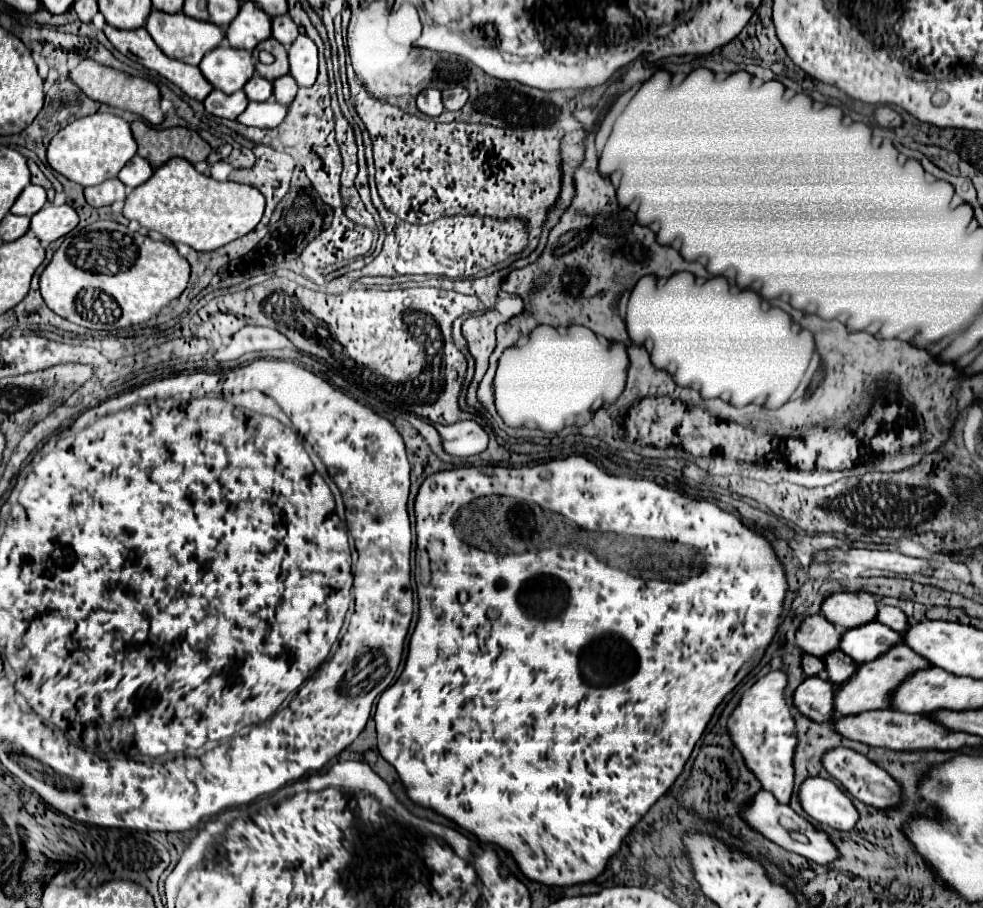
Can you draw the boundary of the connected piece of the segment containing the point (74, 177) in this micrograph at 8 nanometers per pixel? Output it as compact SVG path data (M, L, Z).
M94 113L84 119L76 119L68 127L60 129L48 147L48 163L54 171L66 179L90 187L106 179L114 179L120 169L136 155L136 141L130 125L112 113Z

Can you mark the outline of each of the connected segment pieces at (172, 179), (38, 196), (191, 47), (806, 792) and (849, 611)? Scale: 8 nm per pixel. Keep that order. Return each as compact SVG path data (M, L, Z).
M170 159L154 171L148 183L136 187L124 205L124 217L136 219L144 229L158 231L174 243L186 243L196 251L212 251L254 231L264 213L264 195L250 185L216 181L198 173L184 159Z
M28 185L28 187L20 193L20 199L16 199L16 203L12 205L12 213L14 213L14 215L32 217L32 215L38 213L44 205L46 205L46 189L40 187L40 185Z
M152 11L152 15L148 17L148 23L146 23L146 31L152 35L152 39L158 43L158 47L172 59L178 59L178 61L184 61L188 65L198 65L202 61L202 57L216 49L226 33L222 27L214 25L214 23L208 23L208 21L198 21L198 19L192 19L184 13L178 13L178 15L164 15L162 11Z
M822 777L806 779L800 789L800 801L804 811L818 823L826 823L840 831L850 831L858 823L860 815L852 799L842 793L832 781Z
M834 593L822 603L822 613L840 631L846 631L876 621L878 599L870 593Z

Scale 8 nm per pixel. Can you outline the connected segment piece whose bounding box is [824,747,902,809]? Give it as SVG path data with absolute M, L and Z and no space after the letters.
M838 747L838 749L828 751L828 755L824 755L824 767L828 769L828 773L834 779L838 779L846 787L846 791L850 795L854 795L858 801L862 801L866 805L872 805L876 809L894 809L900 801L902 787L882 767L878 767L876 763L872 763L870 759L866 759L864 755L860 755L852 749Z

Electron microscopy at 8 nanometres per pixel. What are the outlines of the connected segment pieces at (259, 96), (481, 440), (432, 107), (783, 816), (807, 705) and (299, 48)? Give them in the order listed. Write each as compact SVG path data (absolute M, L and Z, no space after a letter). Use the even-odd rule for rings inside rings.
M254 75L246 85L244 85L244 93L248 95L250 101L266 101L272 97L272 81L260 77L260 75Z
M472 419L454 425L434 425L444 439L444 449L452 457L478 455L488 447L488 433Z
M426 89L418 95L418 109L428 117L438 117L444 111L442 93L438 89Z
M760 791L756 799L752 799L748 811L742 813L742 817L748 821L748 825L760 833L764 833L770 841L778 843L780 847L794 851L798 855L804 855L806 859L812 859L814 863L832 863L840 857L836 845L832 843L830 835L822 829L818 829L814 823L810 823L806 817L800 817L790 805L782 805L770 791Z
M810 677L796 689L794 705L816 723L832 723L836 719L834 687L820 677Z
M298 35L298 39L292 43L288 51L288 57L290 57L290 75L296 79L300 87L310 87L318 77L316 43L306 35Z

